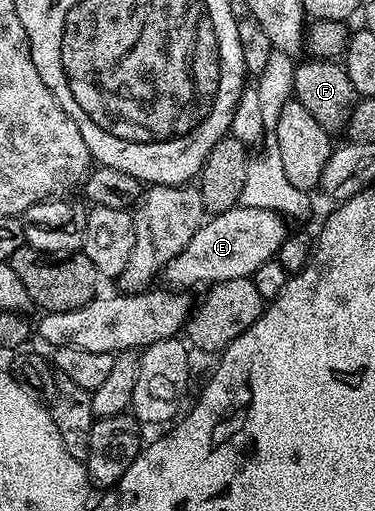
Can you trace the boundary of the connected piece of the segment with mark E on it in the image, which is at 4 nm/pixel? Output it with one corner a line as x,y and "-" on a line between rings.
237,204
221,214
213,214
190,236
190,244
166,264
162,271
167,285
185,291
186,286
215,284
226,280
251,278
262,264
273,261
286,237
285,219
266,208
250,208

